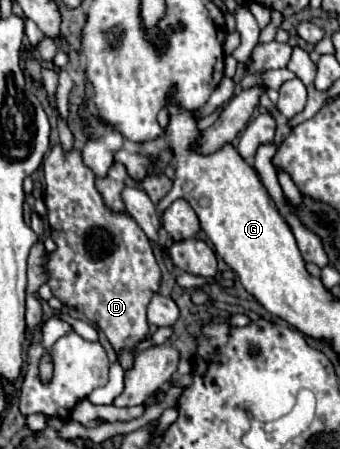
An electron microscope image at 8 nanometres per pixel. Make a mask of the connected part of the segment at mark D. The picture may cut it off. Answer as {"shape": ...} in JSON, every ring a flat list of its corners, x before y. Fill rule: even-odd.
{"shape":[[62,146,52,148,44,160,44,176,50,236,58,244,48,262,48,286,56,298,80,310,106,334,120,354,122,368,128,370,136,354,134,346,148,336,146,306,160,288,160,268,150,240,136,220,106,208,94,186,94,172,82,164,80,150,66,154]]}

